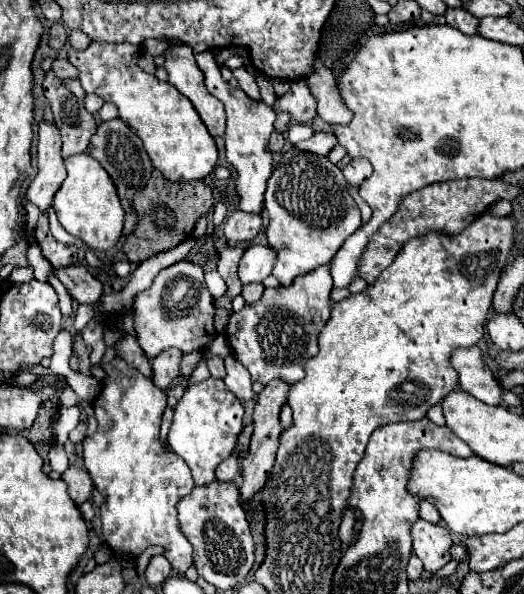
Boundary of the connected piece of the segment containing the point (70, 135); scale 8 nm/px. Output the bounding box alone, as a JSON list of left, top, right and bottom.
[44,70,96,158]

